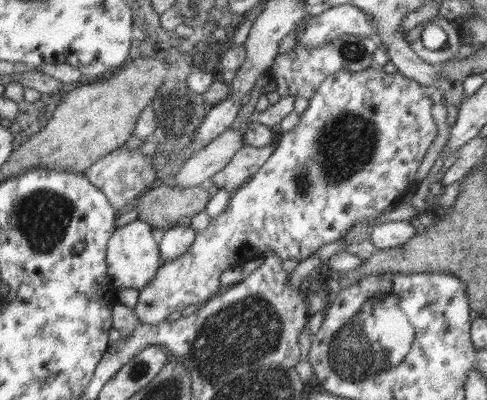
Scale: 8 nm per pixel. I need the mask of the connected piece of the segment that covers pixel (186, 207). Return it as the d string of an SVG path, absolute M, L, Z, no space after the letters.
M171 185L151 188L137 196L138 219L153 229L167 227L181 217L205 211L209 200L207 185L183 189Z

